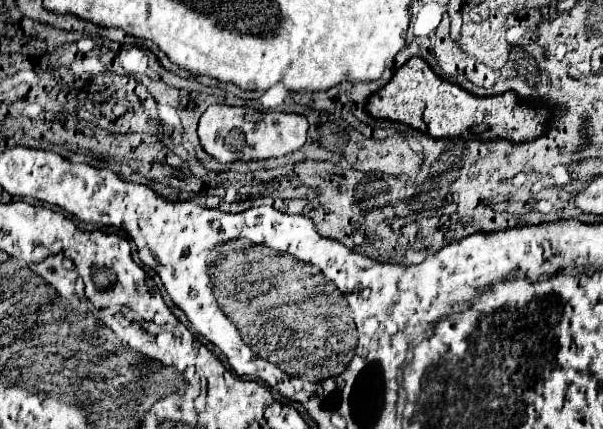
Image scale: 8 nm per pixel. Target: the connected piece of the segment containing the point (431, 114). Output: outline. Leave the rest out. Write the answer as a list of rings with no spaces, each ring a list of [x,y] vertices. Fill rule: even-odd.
[[[412,57],[408,59],[394,75],[392,79],[378,89],[376,93],[372,93],[366,101],[364,107],[374,119],[388,119],[388,121],[396,121],[396,123],[404,123],[420,133],[428,133],[432,137],[458,137],[462,135],[464,139],[510,139],[510,141],[532,141],[538,133],[542,133],[546,117],[550,117],[550,109],[546,105],[528,105],[528,103],[520,103],[516,93],[504,93],[498,97],[476,97],[468,91],[464,91],[460,85],[450,83],[440,79],[430,65],[422,59],[422,57]]]

